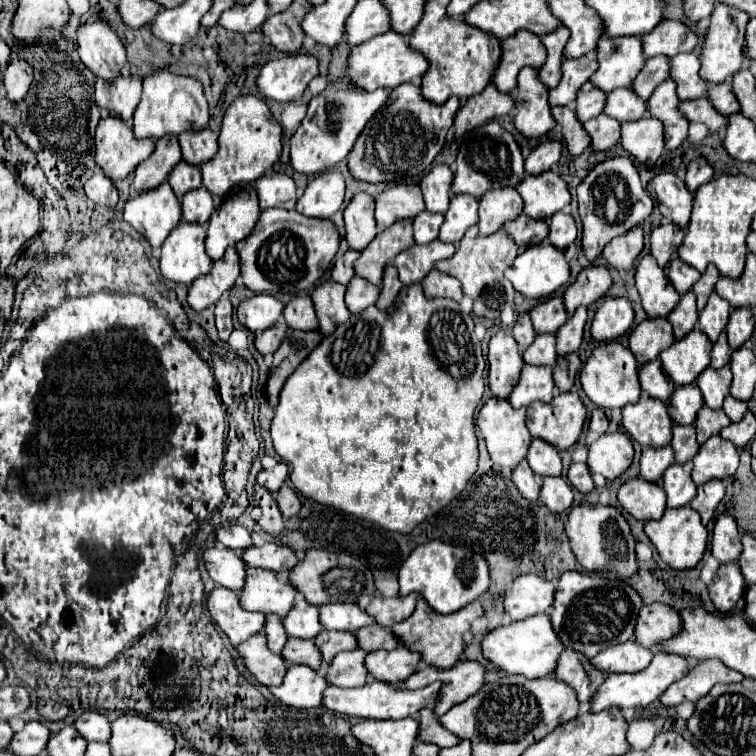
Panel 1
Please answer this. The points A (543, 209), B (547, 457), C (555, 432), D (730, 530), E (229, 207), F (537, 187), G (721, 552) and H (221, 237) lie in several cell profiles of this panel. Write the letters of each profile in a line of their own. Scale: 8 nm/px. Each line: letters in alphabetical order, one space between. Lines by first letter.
A F
B
C
D G
E H

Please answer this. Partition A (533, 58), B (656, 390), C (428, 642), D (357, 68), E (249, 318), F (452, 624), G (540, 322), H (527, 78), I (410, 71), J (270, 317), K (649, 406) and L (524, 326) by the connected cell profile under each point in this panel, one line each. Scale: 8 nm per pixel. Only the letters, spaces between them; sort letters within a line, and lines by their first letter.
A
B
C F
D I
E J
G
H
K
L

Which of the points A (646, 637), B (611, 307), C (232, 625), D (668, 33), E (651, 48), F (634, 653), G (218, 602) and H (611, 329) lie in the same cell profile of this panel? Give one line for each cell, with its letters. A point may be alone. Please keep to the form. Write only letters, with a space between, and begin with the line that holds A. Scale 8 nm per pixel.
A
B H
C G
D E
F

